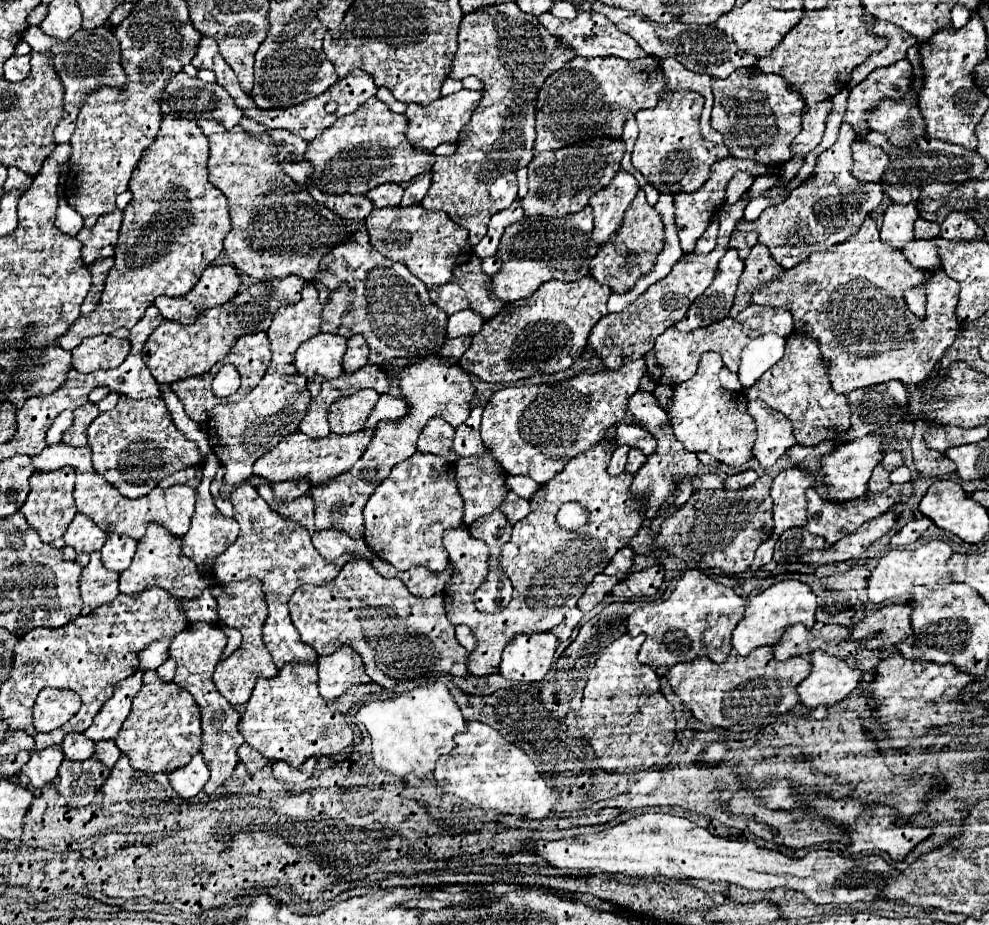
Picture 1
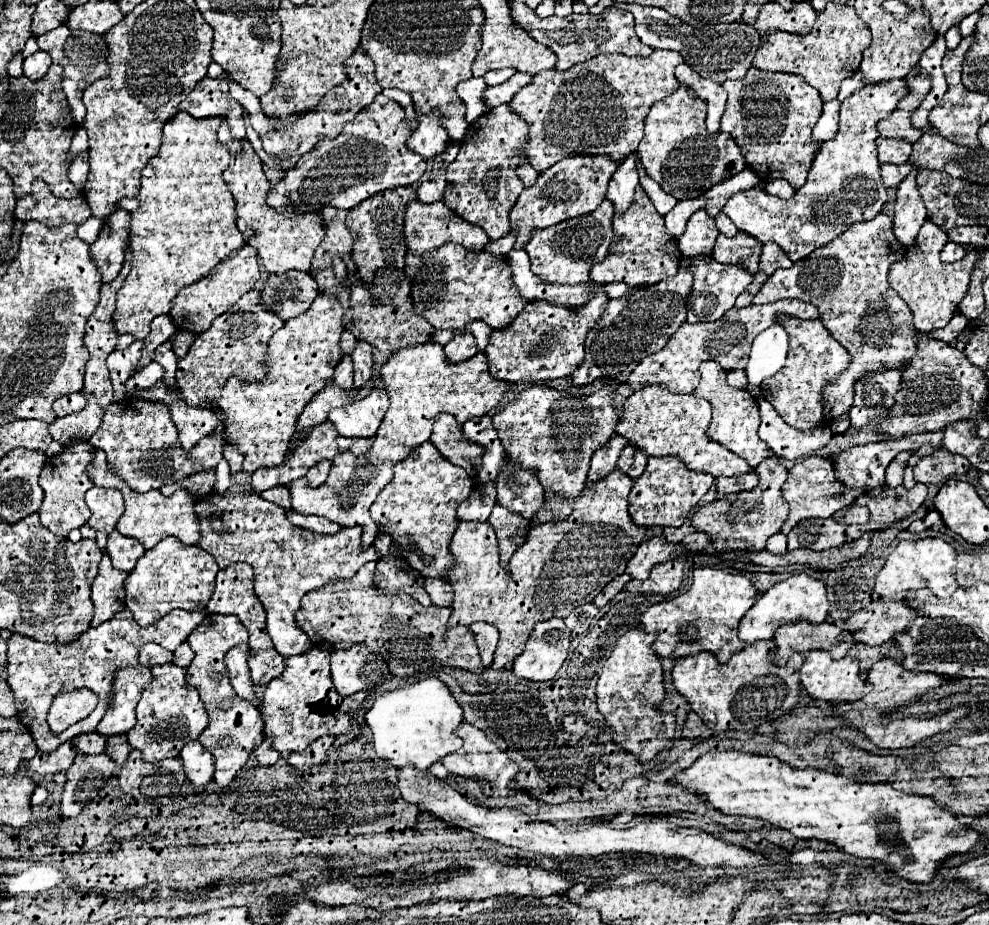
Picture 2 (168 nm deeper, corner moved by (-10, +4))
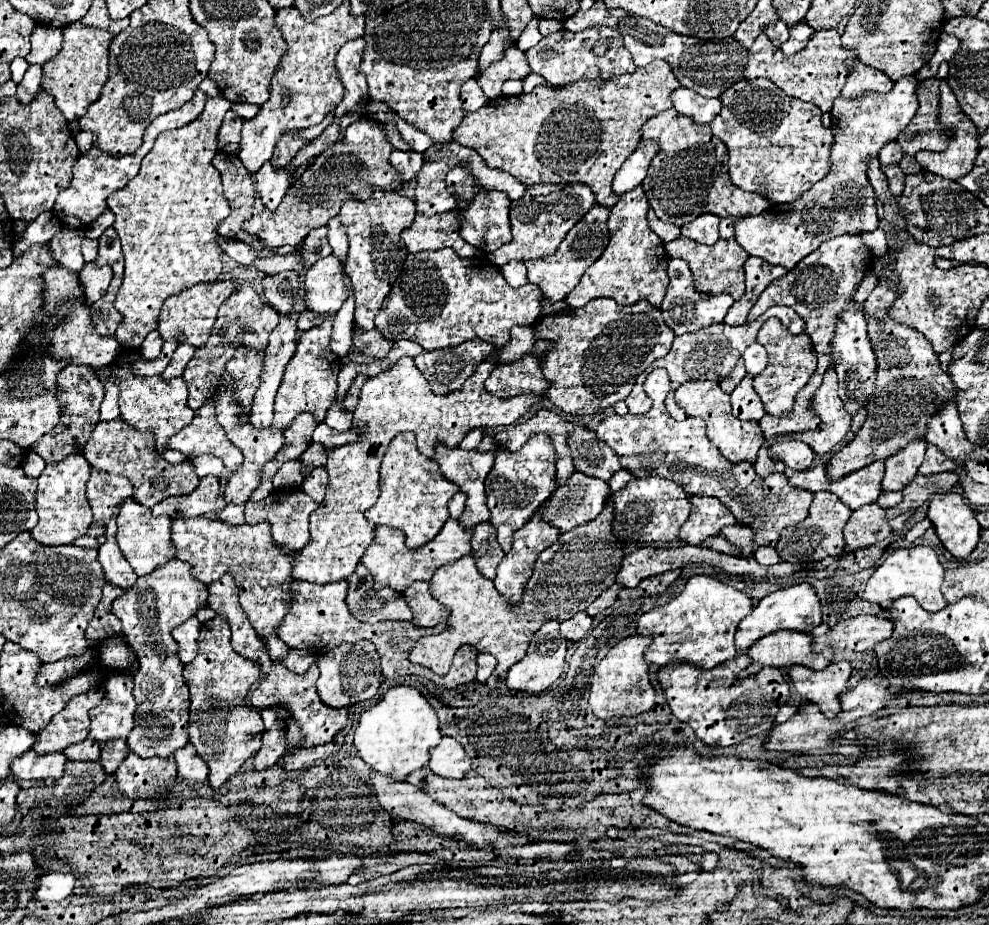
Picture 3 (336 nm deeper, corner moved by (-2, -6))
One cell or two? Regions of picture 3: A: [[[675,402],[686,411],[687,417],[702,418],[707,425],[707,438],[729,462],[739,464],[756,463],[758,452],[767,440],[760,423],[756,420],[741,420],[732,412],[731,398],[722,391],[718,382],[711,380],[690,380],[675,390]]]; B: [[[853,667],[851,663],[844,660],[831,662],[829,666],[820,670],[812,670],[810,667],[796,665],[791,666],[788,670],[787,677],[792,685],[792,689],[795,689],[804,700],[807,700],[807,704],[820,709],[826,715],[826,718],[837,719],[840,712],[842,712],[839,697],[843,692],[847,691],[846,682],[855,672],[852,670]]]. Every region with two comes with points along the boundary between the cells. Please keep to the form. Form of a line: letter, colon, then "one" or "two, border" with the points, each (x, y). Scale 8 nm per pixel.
A: one
B: one

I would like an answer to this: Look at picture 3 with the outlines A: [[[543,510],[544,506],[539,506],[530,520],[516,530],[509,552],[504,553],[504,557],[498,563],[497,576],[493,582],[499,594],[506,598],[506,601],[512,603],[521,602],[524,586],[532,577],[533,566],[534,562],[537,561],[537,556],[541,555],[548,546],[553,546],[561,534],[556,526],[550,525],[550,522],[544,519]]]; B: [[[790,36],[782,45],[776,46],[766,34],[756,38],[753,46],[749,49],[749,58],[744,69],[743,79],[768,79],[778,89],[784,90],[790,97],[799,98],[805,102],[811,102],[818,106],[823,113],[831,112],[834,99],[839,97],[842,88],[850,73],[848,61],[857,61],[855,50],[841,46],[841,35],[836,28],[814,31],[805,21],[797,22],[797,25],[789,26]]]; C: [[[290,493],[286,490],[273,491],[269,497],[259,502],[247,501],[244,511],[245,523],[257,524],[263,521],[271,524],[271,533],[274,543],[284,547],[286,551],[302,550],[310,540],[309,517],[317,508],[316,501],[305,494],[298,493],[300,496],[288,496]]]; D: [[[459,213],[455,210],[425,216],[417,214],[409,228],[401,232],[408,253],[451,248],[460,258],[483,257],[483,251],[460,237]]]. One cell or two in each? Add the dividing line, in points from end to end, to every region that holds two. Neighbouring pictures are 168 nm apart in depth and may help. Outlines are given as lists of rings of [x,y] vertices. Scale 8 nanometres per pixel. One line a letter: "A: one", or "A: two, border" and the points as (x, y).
A: one
B: two, border (815, 31), (811, 34), (805, 45), (796, 53), (785, 54), (779, 46)
C: one
D: one

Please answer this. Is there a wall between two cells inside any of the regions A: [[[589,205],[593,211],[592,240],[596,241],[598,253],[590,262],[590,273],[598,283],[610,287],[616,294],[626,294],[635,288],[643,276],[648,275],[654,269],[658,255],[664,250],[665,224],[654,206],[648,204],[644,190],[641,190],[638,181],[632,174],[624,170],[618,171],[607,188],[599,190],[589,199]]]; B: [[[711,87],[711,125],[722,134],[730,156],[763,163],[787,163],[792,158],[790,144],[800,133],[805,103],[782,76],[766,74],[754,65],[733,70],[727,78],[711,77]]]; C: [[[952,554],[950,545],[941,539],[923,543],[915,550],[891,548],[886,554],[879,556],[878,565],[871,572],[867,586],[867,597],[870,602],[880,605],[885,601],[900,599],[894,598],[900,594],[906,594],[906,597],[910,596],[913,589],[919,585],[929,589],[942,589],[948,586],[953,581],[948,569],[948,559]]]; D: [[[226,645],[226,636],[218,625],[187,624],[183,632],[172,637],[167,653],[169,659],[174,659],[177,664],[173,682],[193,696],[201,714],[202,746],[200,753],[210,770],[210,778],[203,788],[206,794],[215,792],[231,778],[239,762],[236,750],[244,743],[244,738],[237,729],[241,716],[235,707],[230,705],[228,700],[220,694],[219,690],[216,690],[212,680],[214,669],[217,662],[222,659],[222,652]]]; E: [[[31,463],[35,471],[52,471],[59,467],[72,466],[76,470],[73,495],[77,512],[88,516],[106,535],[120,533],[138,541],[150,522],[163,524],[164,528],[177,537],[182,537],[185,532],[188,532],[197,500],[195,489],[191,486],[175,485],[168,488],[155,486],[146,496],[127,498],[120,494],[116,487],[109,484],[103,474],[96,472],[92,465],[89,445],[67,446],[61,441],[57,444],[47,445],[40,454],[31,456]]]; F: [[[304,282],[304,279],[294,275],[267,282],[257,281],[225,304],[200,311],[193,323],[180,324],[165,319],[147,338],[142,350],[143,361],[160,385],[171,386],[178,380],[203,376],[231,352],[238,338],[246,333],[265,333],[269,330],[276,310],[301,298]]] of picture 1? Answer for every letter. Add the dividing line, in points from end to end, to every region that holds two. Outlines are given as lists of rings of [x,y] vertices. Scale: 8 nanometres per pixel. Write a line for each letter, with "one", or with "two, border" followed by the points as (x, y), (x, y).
A: two, border (640, 190), (627, 206), (623, 214), (621, 226), (617, 232), (599, 247)
B: one
C: one
D: one
E: one
F: one

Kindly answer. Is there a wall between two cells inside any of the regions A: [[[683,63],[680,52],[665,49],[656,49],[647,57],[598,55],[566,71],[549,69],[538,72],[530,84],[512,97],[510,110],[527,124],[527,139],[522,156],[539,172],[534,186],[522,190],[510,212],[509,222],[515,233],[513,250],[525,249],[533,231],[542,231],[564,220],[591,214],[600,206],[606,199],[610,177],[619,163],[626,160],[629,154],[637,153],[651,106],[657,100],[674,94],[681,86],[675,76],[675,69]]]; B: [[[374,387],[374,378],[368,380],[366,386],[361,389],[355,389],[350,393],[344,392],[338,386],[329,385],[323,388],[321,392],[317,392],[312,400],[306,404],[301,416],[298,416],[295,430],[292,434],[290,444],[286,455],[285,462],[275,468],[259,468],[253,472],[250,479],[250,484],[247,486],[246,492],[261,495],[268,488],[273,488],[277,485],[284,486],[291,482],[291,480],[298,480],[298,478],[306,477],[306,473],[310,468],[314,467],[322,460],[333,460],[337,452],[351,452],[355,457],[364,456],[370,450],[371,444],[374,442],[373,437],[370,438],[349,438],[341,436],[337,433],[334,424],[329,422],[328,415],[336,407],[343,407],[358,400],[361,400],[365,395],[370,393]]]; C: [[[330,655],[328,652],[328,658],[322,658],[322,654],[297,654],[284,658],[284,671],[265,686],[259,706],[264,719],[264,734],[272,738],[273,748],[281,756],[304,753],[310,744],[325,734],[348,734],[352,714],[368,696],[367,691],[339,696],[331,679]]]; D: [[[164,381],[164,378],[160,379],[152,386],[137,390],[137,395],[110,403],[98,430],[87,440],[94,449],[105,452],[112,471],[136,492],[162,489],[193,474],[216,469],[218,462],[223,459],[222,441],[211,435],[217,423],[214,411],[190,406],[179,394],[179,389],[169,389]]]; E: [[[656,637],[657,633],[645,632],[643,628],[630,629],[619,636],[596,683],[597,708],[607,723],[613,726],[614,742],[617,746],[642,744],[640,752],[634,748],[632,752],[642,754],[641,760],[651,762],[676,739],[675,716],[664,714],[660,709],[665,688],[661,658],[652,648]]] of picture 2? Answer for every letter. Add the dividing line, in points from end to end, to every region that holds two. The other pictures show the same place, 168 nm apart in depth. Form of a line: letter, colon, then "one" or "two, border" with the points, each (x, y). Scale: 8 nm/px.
A: two, border (618, 163), (604, 154), (568, 155), (539, 173)
B: two, border (326, 421), (320, 423), (303, 439), (285, 460)
C: one
D: two, border (136, 396), (164, 405), (175, 425), (177, 440), (186, 450), (202, 437), (210, 435)
E: one

